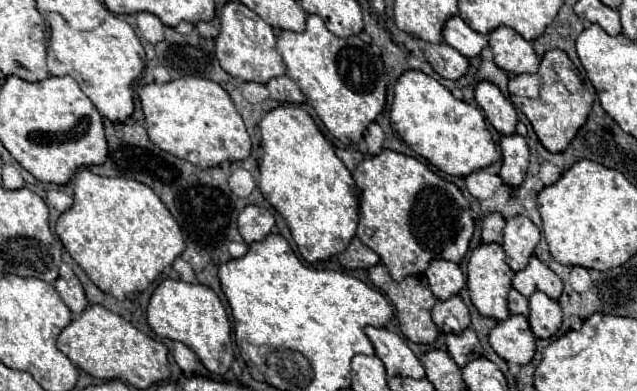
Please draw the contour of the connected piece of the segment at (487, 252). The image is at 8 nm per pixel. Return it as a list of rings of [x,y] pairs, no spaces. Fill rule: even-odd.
[[[480,244],[472,250],[470,262],[468,262],[468,290],[472,304],[478,308],[482,316],[494,318],[494,320],[506,320],[510,316],[508,312],[508,292],[512,288],[512,276],[514,272],[506,264],[506,256],[500,244]]]

